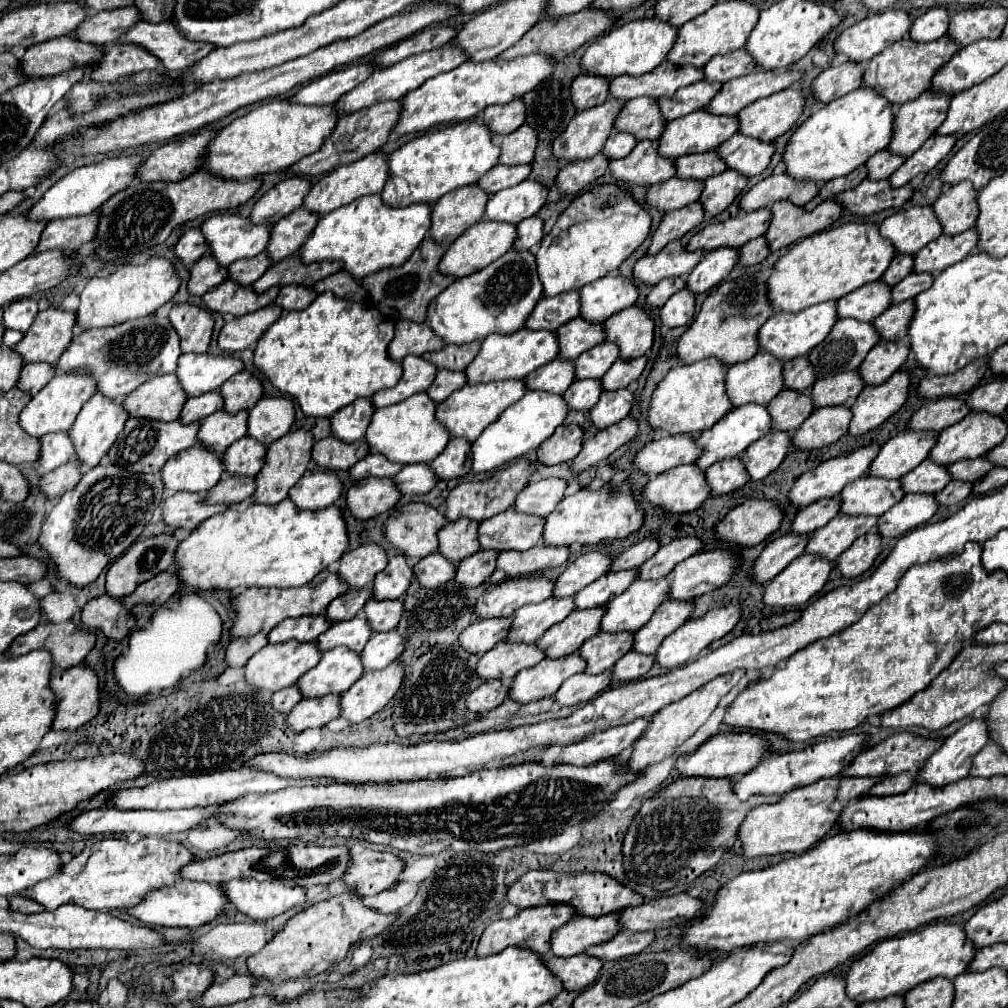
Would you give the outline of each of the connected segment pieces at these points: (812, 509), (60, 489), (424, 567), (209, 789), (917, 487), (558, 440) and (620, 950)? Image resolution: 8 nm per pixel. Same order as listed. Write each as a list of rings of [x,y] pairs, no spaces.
[[[830,497],[830,499],[820,499],[812,503],[810,507],[800,509],[792,523],[792,531],[800,535],[808,535],[814,529],[820,529],[826,525],[830,519],[834,519],[840,513],[840,497]]]
[[[70,459],[66,461],[66,465],[60,465],[58,469],[46,473],[40,481],[40,489],[48,499],[60,497],[62,493],[66,493],[68,489],[72,489],[74,485],[78,485],[78,481],[82,479],[82,465],[78,465],[78,461]]]
[[[438,551],[430,553],[424,557],[416,567],[414,567],[414,577],[424,585],[424,587],[438,587],[446,581],[450,581],[456,573],[456,563],[448,561],[442,557]]]
[[[242,767],[234,771],[220,771],[220,773],[208,773],[208,775],[198,775],[198,777],[178,777],[178,779],[164,779],[156,781],[144,789],[128,789],[128,791],[118,791],[114,799],[110,801],[112,807],[118,809],[190,809],[190,807],[206,807],[206,805],[224,805],[228,801],[234,801],[236,797],[242,797],[246,793],[274,793],[278,789],[286,787],[298,787],[298,785],[332,785],[330,777],[320,777],[318,781],[310,779],[288,779],[288,777],[278,777],[274,773],[258,771],[252,767]]]
[[[932,459],[922,461],[916,469],[902,477],[904,493],[938,493],[952,481],[948,467]]]
[[[560,425],[556,433],[540,445],[538,461],[544,465],[558,465],[564,461],[572,461],[584,441],[584,431],[578,425]]]
[[[620,931],[616,937],[612,937],[608,943],[596,945],[594,949],[588,949],[586,955],[592,955],[600,961],[614,961],[626,955],[636,955],[640,953],[648,943],[652,943],[654,933],[646,931],[646,933],[634,933],[634,931]]]

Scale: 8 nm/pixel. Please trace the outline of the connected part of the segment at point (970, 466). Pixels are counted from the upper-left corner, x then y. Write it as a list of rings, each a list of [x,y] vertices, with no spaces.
[[[976,457],[976,459],[962,459],[950,465],[950,473],[954,479],[962,479],[962,481],[978,481],[982,479],[992,467],[996,467],[992,461],[988,461],[986,457]]]

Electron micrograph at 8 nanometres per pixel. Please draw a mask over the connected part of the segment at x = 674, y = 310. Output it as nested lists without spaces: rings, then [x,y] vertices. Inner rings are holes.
[[[682,289],[666,301],[666,305],[660,311],[660,319],[668,327],[680,327],[692,319],[694,309],[696,309],[696,295],[690,293],[688,289]]]

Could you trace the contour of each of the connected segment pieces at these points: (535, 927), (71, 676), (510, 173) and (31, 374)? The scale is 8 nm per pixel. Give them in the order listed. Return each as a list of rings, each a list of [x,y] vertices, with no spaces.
[[[542,905],[542,907],[530,907],[530,909],[522,909],[518,911],[516,917],[508,919],[508,921],[494,921],[490,923],[480,941],[478,941],[478,947],[476,947],[476,955],[478,957],[488,957],[488,955],[494,955],[494,953],[500,953],[504,951],[504,947],[522,947],[522,949],[530,949],[534,953],[538,953],[540,957],[544,957],[550,949],[550,935],[554,929],[562,927],[566,921],[570,921],[574,917],[574,909],[570,905]]]
[[[88,665],[54,671],[52,691],[58,699],[56,719],[52,729],[78,729],[86,725],[100,709],[98,675]]]
[[[496,165],[496,167],[492,167],[492,169],[478,181],[478,185],[480,185],[484,191],[488,191],[490,195],[494,195],[494,193],[498,193],[500,189],[514,187],[514,185],[522,183],[528,175],[530,175],[530,165],[514,165],[514,167]]]
[[[26,363],[22,367],[18,389],[36,395],[54,375],[56,375],[56,367],[50,363]]]

